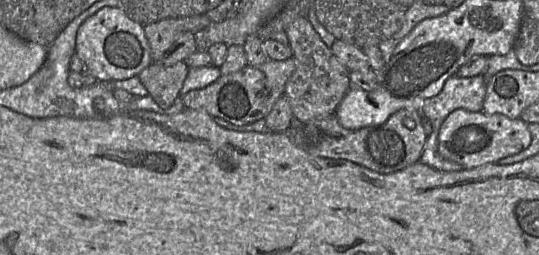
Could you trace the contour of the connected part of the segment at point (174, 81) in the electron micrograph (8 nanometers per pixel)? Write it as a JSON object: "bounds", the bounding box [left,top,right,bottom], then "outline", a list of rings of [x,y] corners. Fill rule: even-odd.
{"bounds":[138,61,189,108],"outline":[[[184,61],[171,66],[151,63],[138,77],[157,104],[161,108],[168,108],[180,95],[188,72],[189,67]]]}

